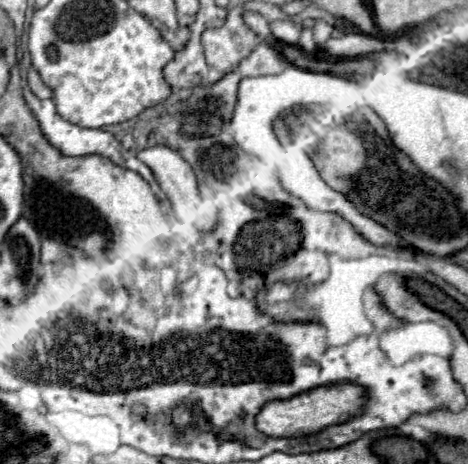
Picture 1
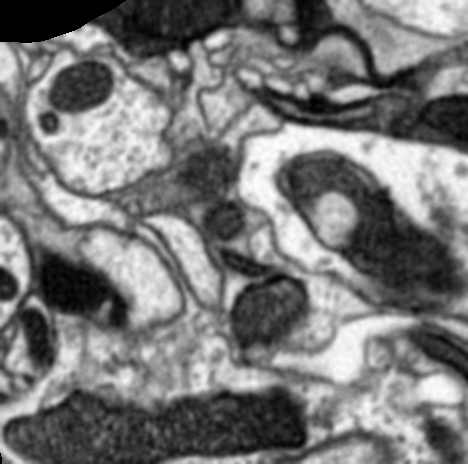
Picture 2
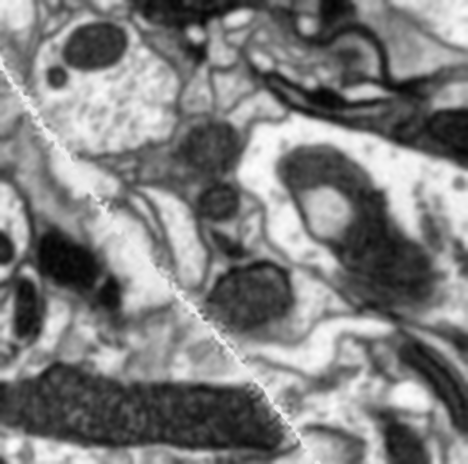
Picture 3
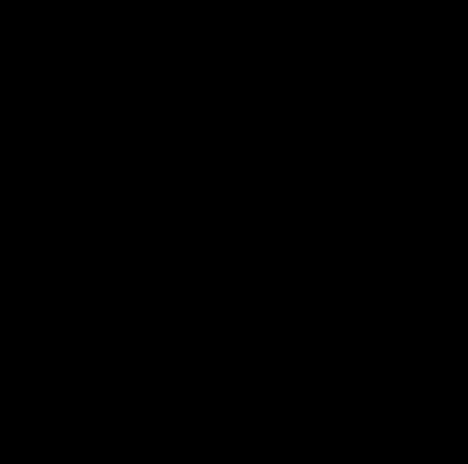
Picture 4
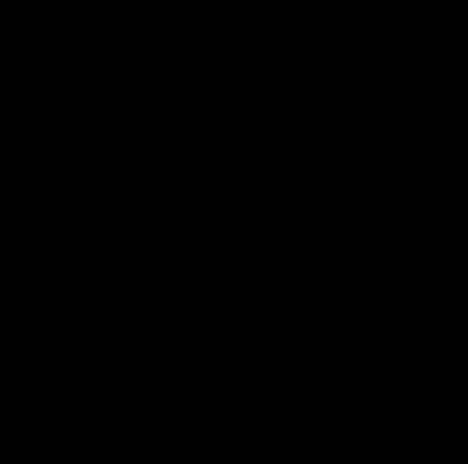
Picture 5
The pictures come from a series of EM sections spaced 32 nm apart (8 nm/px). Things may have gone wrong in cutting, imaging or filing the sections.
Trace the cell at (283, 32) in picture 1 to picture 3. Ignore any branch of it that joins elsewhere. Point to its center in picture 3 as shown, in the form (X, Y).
(289, 75)

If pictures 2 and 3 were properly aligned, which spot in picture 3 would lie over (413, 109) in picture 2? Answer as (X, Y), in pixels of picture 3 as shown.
(420, 116)

